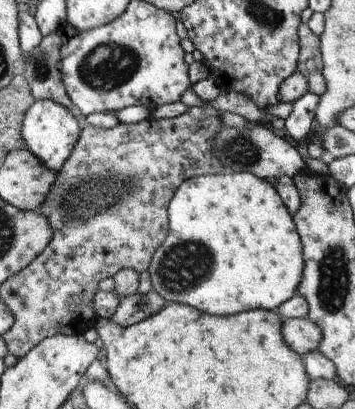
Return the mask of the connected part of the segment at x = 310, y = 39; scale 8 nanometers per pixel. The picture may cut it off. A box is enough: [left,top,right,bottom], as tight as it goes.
[297,23,326,96]

